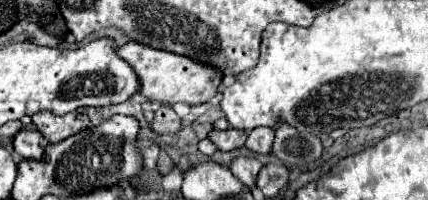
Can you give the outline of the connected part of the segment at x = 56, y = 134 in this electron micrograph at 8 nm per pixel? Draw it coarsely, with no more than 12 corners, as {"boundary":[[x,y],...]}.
{"boundary":[[83,109],[55,115],[33,115],[37,131],[59,143],[81,129],[91,127]]}

